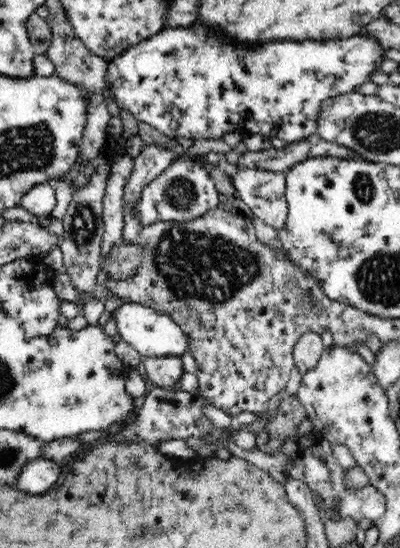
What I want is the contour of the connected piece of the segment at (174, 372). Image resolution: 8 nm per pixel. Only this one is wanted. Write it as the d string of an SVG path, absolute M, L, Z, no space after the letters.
M164 355L142 358L141 371L150 386L169 389L185 372L180 356Z

